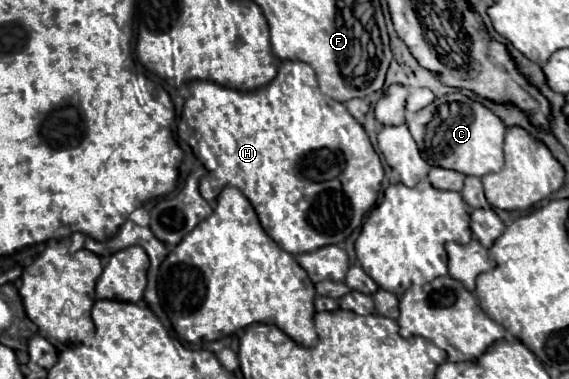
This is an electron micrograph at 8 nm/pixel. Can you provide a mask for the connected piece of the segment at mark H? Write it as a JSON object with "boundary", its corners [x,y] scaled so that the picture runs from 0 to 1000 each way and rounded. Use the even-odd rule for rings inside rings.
{"boundary":[[[499,161],[489,182],[489,198],[478,219],[450,235],[450,240],[415,240],[415,235],[401,235],[401,230],[390,230],[383,219],[373,219],[373,214],[337,214],[334,219],[334,256],[327,261],[323,272],[323,293],[320,293],[320,314],[313,325],[313,361],[323,367],[341,409],[359,430],[359,441],[366,446],[366,462],[351,478],[351,509],[362,530],[373,530],[383,520],[383,509],[397,493],[397,488],[408,488],[408,493],[418,493],[436,525],[439,536],[446,541],[450,562],[453,562],[453,578],[464,599],[464,609],[499,657],[506,662],[510,673],[527,673],[527,668],[541,668],[541,662],[555,662],[569,646],[598,646],[605,641],[608,625],[619,620],[622,604],[629,604],[636,594],[636,578],[640,567],[654,551],[654,541],[661,536],[664,525],[664,504],[668,504],[668,488],[671,488],[671,472],[675,472],[675,446],[671,446],[671,430],[668,430],[668,414],[664,404],[657,398],[640,335],[612,298],[612,288],[601,277],[601,272],[591,272],[587,261],[576,261],[562,245],[559,235],[559,214],[555,214],[555,193],[548,177],[541,177],[541,166],[527,166],[527,161]],[[566,398],[576,398],[583,414],[566,414]]]}

